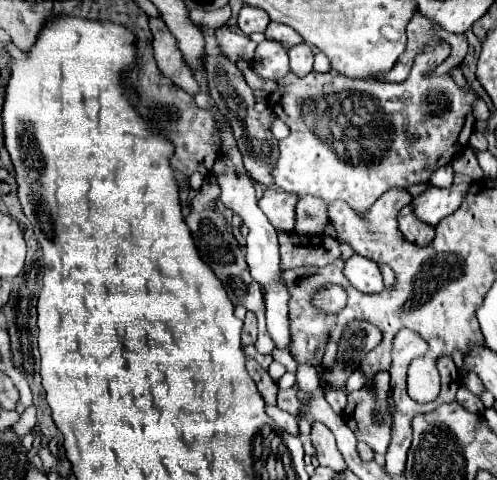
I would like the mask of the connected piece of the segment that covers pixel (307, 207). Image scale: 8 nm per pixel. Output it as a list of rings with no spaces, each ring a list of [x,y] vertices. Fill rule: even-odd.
[[[317,198],[298,200],[295,209],[296,224],[294,231],[299,235],[319,236],[327,222],[327,206]]]

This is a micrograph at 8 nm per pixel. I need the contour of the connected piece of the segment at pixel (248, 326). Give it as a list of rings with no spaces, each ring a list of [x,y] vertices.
[[[253,314],[245,316],[245,326],[243,326],[241,339],[242,348],[244,349],[249,344],[255,344],[258,337],[258,323],[257,318]]]

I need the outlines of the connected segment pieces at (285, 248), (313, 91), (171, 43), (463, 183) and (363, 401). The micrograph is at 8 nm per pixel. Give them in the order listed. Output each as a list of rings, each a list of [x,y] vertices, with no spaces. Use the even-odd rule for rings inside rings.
[[[279,232],[279,244],[281,244],[281,266],[285,270],[299,266],[327,266],[341,256],[337,240],[329,236],[319,238],[317,244],[295,246],[291,234]]]
[[[447,44],[427,48],[425,54],[415,58],[409,78],[401,84],[353,80],[335,72],[309,72],[303,78],[289,72],[283,80],[277,80],[279,88],[269,94],[269,106],[285,120],[285,124],[291,128],[291,134],[279,142],[281,156],[273,170],[275,186],[295,194],[297,198],[311,194],[323,198],[325,202],[345,200],[357,212],[365,212],[381,194],[391,188],[427,182],[441,164],[445,166],[453,162],[453,158],[465,150],[475,126],[473,104],[479,98],[475,90],[471,86],[461,88],[453,76],[435,76],[435,68],[447,58]],[[411,136],[417,136],[417,140],[411,142]]]
[[[151,18],[149,26],[153,32],[153,50],[155,50],[155,60],[159,70],[167,78],[171,78],[179,88],[195,96],[199,92],[199,86],[193,78],[189,64],[183,60],[181,50],[177,48],[177,40],[173,38],[173,34],[169,32],[169,28],[161,18]]]
[[[455,174],[455,182],[451,188],[427,188],[411,200],[413,216],[435,228],[445,216],[453,214],[459,208],[469,184],[469,176]]]
[[[377,372],[373,384],[349,394],[343,420],[374,453],[385,454],[391,440],[389,372]],[[375,411],[379,415],[375,416]]]

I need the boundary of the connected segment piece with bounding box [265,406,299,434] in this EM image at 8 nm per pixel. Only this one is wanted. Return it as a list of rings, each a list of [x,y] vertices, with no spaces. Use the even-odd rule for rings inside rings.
[[[267,406],[265,410],[267,410],[267,414],[275,420],[275,424],[281,426],[285,432],[289,432],[289,434],[299,434],[297,420],[295,420],[293,414],[289,414],[289,412],[285,412],[285,410],[277,408],[277,406]]]

